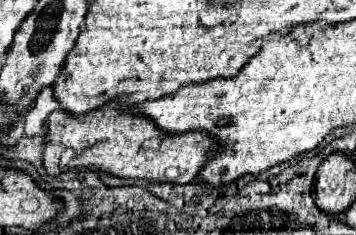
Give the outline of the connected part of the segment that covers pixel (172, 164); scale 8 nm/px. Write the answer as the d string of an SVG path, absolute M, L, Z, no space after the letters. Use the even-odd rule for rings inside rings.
M107 102L103 108L93 110L89 114L65 114L63 110L55 110L47 116L45 120L47 134L43 142L43 166L49 178L59 176L59 162L65 150L73 150L73 158L69 160L69 170L79 168L79 170L91 170L91 172L105 172L117 178L139 178L147 182L169 182L169 184L189 184L195 180L199 174L201 166L217 152L219 144L215 138L203 134L203 132L187 132L187 134L177 134L177 136L165 136L153 122L147 122L147 118L139 116L129 116L121 114L119 102Z

